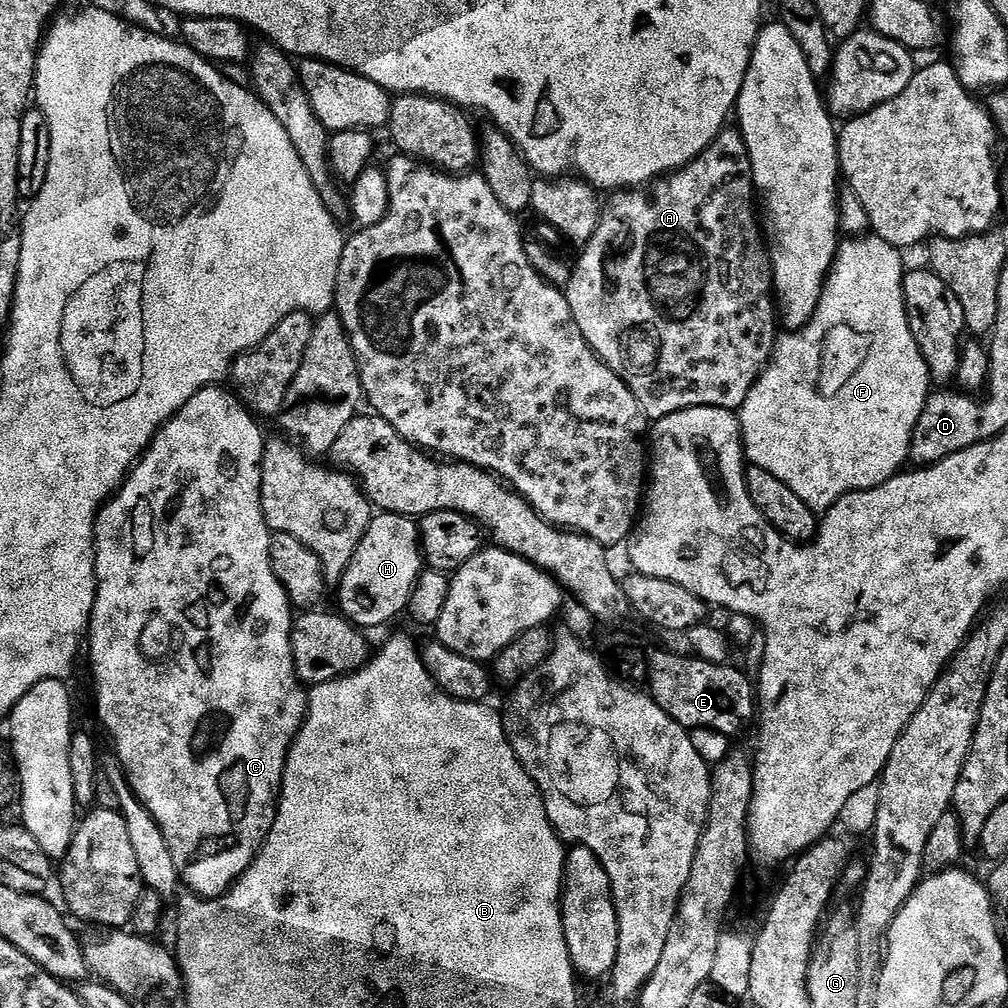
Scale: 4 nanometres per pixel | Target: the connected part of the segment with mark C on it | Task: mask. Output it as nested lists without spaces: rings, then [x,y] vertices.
[[[213,386],[202,389],[198,394],[194,394],[194,398],[190,398],[190,402],[186,402],[186,406],[182,406],[182,410],[178,410],[176,416],[173,416],[172,419],[161,426],[160,432],[153,438],[147,452],[140,457],[137,464],[128,473],[128,477],[124,479],[124,483],[120,485],[119,492],[96,515],[96,597],[94,598],[92,622],[86,633],[86,652],[92,655],[92,680],[96,683],[96,712],[100,715],[100,720],[104,723],[104,728],[108,731],[113,746],[116,747],[114,755],[119,760],[120,765],[124,767],[124,773],[128,775],[128,784],[134,790],[137,798],[146,806],[146,810],[150,810],[150,814],[154,814],[154,822],[158,822],[163,836],[166,837],[166,846],[170,846],[170,854],[174,854],[174,866],[178,866],[181,885],[187,891],[195,892],[201,898],[224,895],[252,864],[252,859],[260,853],[260,847],[264,844],[264,840],[274,826],[276,805],[280,798],[280,787],[284,781],[284,767],[286,766],[288,751],[292,748],[292,744],[300,733],[300,728],[308,714],[308,692],[298,678],[294,666],[294,654],[292,653],[294,609],[288,600],[282,582],[278,582],[270,562],[270,542],[272,541],[273,531],[264,520],[264,511],[260,501],[260,487],[262,486],[262,470],[260,467],[264,457],[266,435],[264,436],[259,423],[261,424],[261,421],[249,412],[227,387]]]

